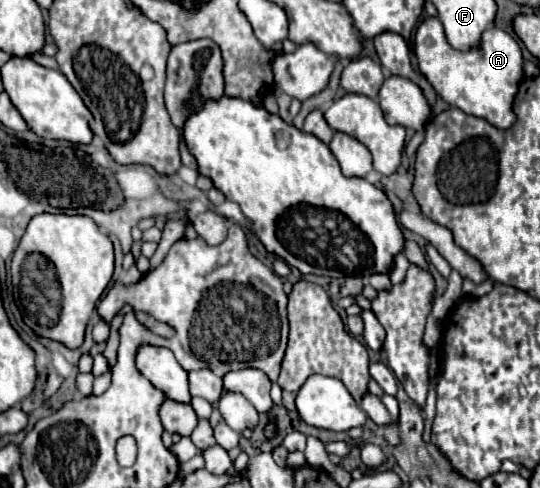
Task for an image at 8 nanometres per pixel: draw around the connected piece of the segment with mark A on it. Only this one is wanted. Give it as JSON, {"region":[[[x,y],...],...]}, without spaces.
{"region":[[[426,19],[414,37],[414,47],[416,47],[416,57],[418,57],[418,67],[420,73],[428,79],[428,83],[434,87],[434,91],[452,107],[462,109],[466,115],[474,115],[480,119],[486,119],[490,125],[498,129],[508,129],[514,125],[514,93],[518,93],[518,83],[524,77],[524,59],[522,59],[522,49],[518,41],[508,35],[506,31],[498,27],[490,27],[482,35],[482,45],[478,49],[470,51],[458,51],[446,41],[446,33],[442,29],[442,23],[438,19]]]}

